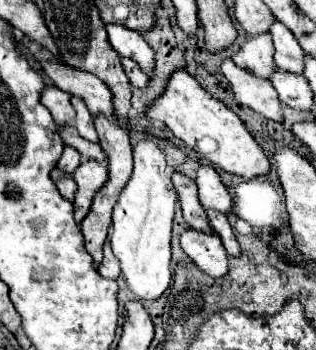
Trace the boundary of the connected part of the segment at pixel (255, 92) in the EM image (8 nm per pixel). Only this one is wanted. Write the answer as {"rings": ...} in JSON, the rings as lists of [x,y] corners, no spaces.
{"rings":[[[226,58],[222,62],[220,72],[230,82],[230,88],[234,92],[234,100],[240,106],[248,106],[254,112],[258,112],[274,122],[282,122],[280,100],[276,96],[276,90],[270,84],[270,80],[258,78],[252,72],[238,68],[230,58]]]}

